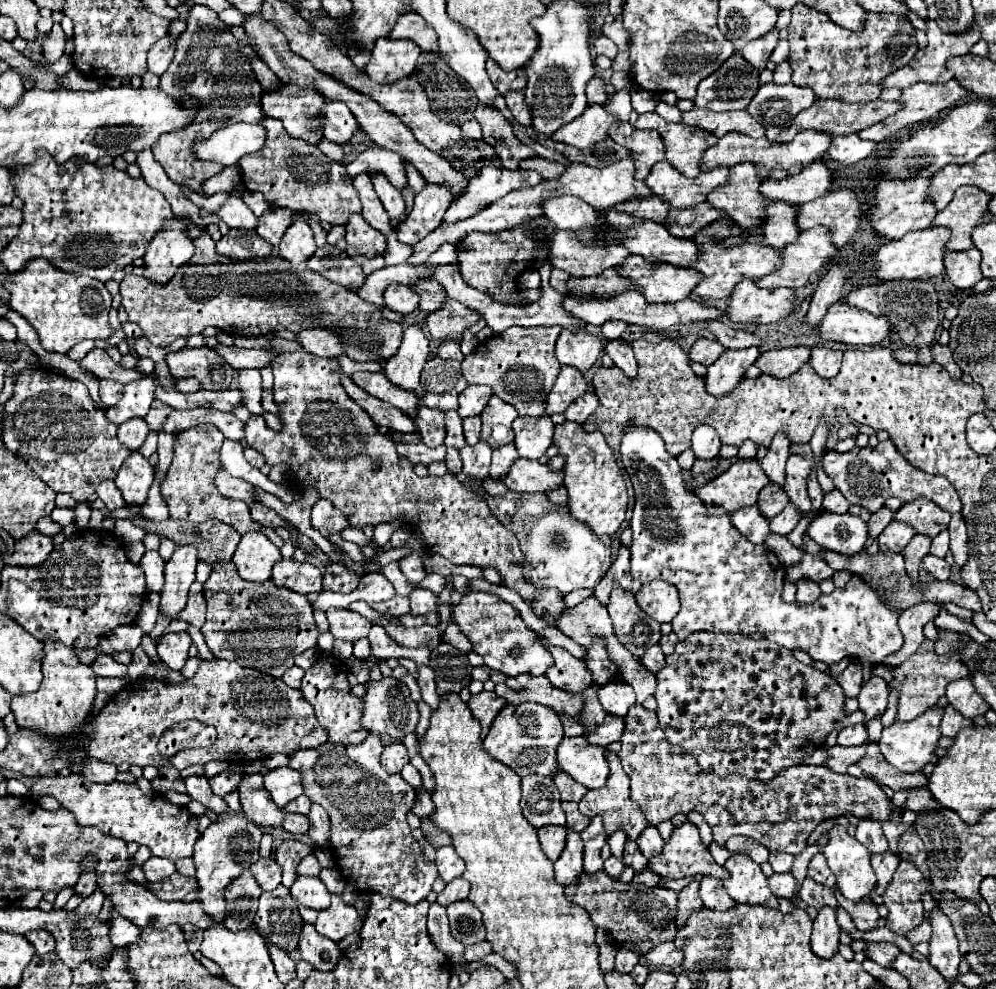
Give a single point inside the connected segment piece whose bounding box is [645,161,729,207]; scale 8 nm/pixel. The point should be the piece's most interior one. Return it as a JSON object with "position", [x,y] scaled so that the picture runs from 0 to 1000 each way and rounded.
{"position":[682,193]}

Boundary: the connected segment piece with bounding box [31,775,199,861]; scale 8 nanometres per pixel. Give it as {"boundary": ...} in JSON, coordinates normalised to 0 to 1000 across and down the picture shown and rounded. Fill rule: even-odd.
{"boundary":[[[69,784],[69,786],[59,786],[55,792],[39,790],[33,794],[31,802],[35,806],[43,806],[43,804],[55,806],[61,812],[61,816],[65,816],[75,824],[75,830],[79,834],[97,836],[105,844],[113,844],[128,852],[136,850],[140,854],[150,856],[154,865],[172,871],[178,871],[182,867],[192,867],[194,854],[200,846],[198,826],[192,824],[188,816],[174,814],[160,802],[146,804],[136,792],[132,794],[132,792],[113,790],[107,794],[99,794],[87,790],[83,784]]]}

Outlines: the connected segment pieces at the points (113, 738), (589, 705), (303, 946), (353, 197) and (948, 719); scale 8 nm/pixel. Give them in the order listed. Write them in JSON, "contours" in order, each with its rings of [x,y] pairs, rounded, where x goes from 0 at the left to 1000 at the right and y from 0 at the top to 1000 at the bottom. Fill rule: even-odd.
{"contours":[[[[204,668],[196,685],[180,693],[168,693],[156,687],[132,691],[109,707],[99,719],[95,743],[89,751],[89,763],[103,771],[130,771],[164,776],[158,761],[158,749],[166,737],[180,729],[198,727],[218,737],[218,749],[210,757],[186,757],[172,771],[182,780],[192,774],[206,774],[214,767],[222,769],[256,769],[274,761],[294,763],[300,757],[318,757],[328,749],[328,739],[316,727],[314,715],[300,697],[288,695],[282,687],[256,676],[242,674],[234,668]]],[[[591,695],[589,699],[585,699],[585,705],[587,705],[587,715],[585,715],[585,721],[583,721],[583,729],[587,733],[587,739],[591,741],[593,737],[597,737],[601,731],[605,731],[607,727],[607,719],[599,707],[599,695]]],[[[306,933],[302,951],[300,951],[302,968],[312,974],[318,982],[334,982],[336,974],[342,968],[342,960],[336,951],[320,945],[314,935]]],[[[266,118],[262,126],[268,132],[268,145],[258,155],[240,161],[242,181],[248,193],[264,195],[268,205],[276,209],[296,215],[316,215],[330,228],[346,228],[354,215],[362,213],[358,193],[344,167],[330,163],[320,149],[290,139],[280,120]]],[[[949,715],[949,723],[947,723],[947,729],[945,729],[945,741],[951,743],[951,745],[959,745],[967,735],[977,735],[977,729],[963,723],[957,715]]]]}

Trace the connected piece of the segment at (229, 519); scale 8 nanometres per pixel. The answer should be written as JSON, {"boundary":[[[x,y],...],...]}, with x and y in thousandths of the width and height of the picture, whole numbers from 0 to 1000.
{"boundary":[[[192,432],[188,436],[182,436],[180,440],[176,440],[176,462],[174,468],[168,476],[168,482],[162,490],[162,498],[168,507],[170,513],[170,521],[172,525],[190,525],[190,527],[208,527],[208,525],[218,525],[224,527],[232,533],[236,533],[236,537],[240,541],[246,541],[248,537],[262,537],[266,539],[278,553],[284,551],[284,545],[272,535],[272,533],[262,533],[260,529],[256,529],[250,521],[250,511],[238,505],[230,505],[224,503],[218,492],[216,492],[216,478],[222,466],[220,466],[220,454],[224,450],[224,438],[220,434],[200,434],[200,432]]]}

